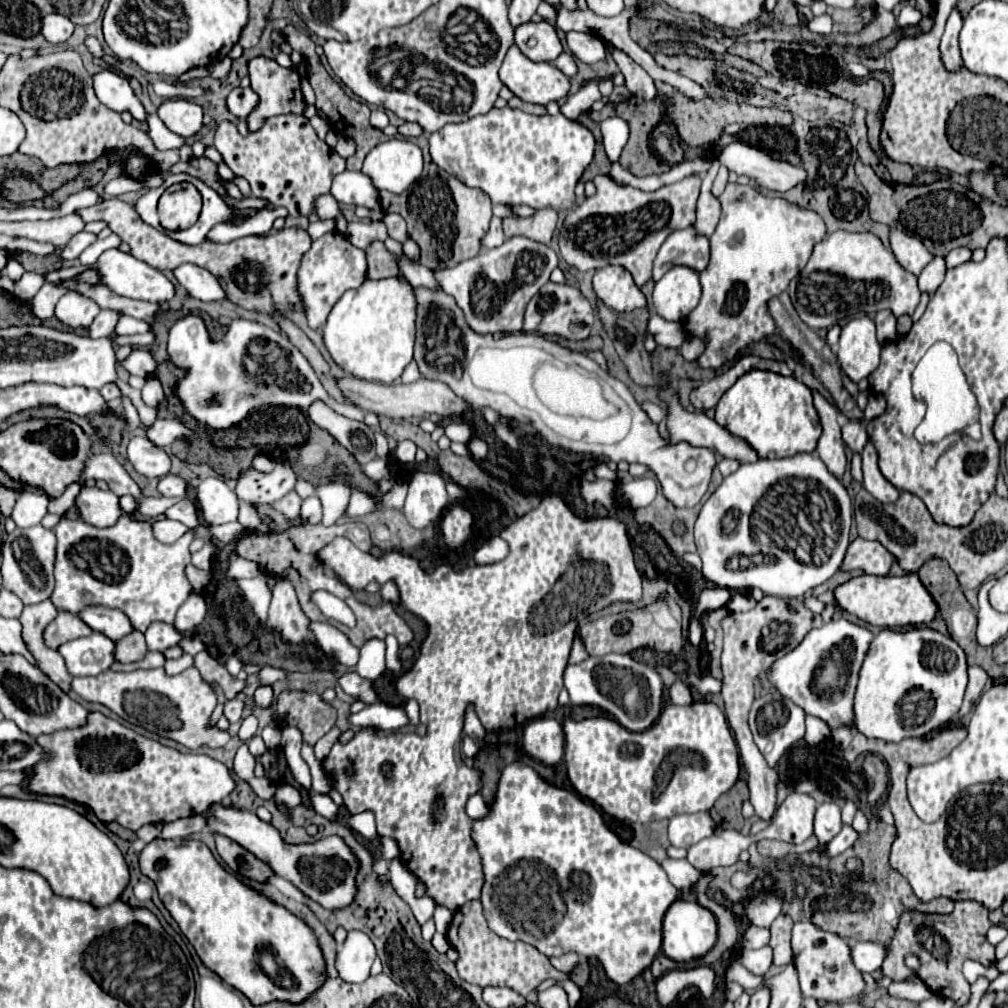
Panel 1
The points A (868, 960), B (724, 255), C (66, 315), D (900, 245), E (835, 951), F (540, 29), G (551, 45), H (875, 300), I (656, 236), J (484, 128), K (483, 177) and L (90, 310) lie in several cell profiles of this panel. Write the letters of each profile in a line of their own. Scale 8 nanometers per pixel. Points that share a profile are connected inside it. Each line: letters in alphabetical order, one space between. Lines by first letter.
A
B
C L
D
E
F G
H
I
J K

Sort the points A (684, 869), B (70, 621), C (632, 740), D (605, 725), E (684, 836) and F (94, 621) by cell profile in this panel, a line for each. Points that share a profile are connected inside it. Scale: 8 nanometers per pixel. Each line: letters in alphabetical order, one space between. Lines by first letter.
A
B
C D
E
F

